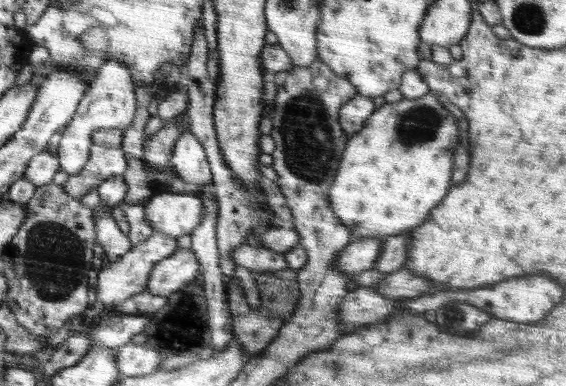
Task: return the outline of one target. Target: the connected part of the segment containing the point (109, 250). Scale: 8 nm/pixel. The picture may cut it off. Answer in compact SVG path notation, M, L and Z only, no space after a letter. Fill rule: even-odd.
M97 211L95 215L95 241L104 249L104 258L117 262L131 248L131 239L121 231L112 217L112 211Z

